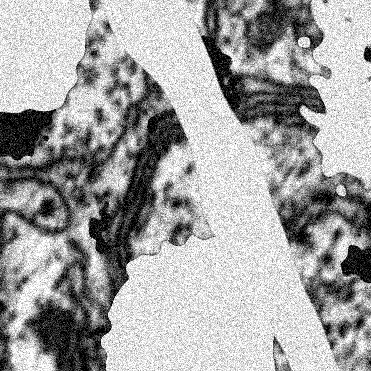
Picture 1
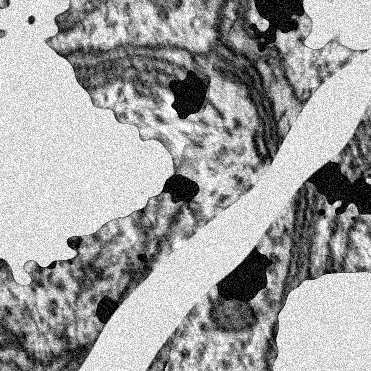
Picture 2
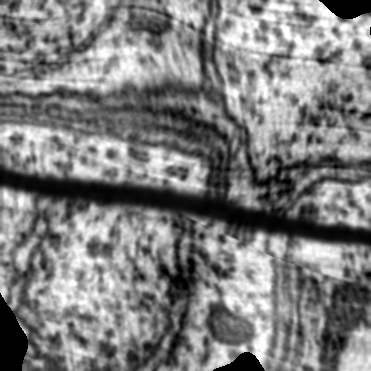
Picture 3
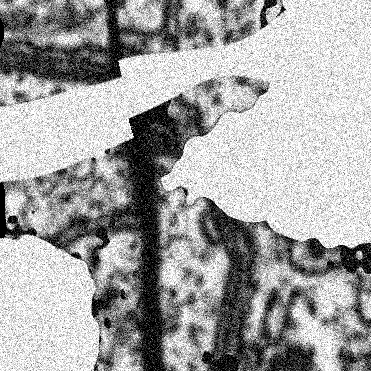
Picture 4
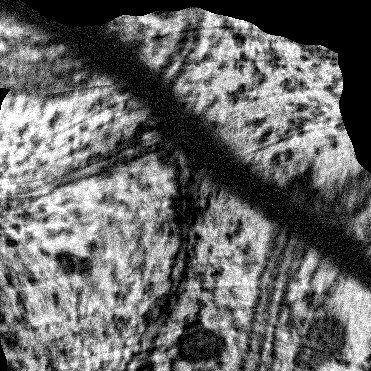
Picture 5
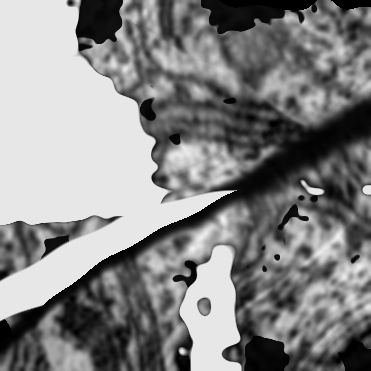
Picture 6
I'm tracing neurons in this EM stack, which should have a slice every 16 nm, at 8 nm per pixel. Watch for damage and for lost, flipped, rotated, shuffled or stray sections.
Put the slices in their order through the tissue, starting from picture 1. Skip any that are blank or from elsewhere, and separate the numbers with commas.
1, 6, 2, 4, 3, 5

